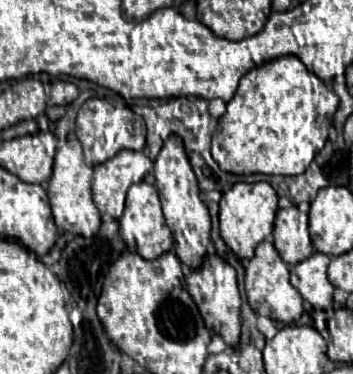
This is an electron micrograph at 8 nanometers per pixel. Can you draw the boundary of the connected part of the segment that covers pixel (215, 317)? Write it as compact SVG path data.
M218 255L206 257L204 265L198 271L192 271L186 279L188 291L200 309L200 315L204 319L204 325L214 333L224 339L224 343L232 349L240 347L240 327L242 320L240 316L241 297L236 283L236 271L230 263L222 261Z

